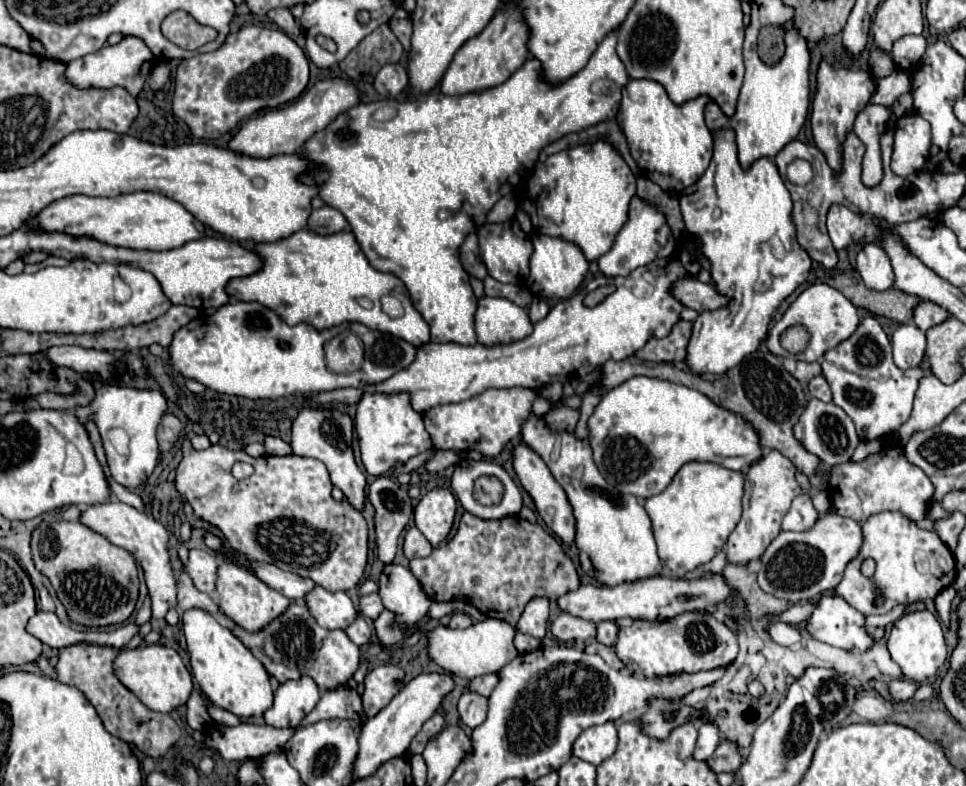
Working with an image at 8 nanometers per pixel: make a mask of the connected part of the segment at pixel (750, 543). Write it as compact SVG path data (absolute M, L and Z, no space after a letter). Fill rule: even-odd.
M770 450L750 466L744 488L742 518L726 542L728 562L734 564L748 564L750 560L758 560L764 554L768 544L776 538L776 534L780 534L782 518L790 510L792 500L800 494L808 494L810 480L786 456L782 456L778 450Z

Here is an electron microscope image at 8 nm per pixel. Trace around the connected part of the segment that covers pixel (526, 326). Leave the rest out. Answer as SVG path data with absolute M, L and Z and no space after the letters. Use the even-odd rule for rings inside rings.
M482 296L476 310L476 336L484 346L510 344L526 338L532 332L532 322L524 308L506 298Z

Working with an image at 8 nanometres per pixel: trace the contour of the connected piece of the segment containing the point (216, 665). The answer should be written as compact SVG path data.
M200 608L186 610L182 616L182 630L186 636L194 680L212 704L240 718L262 716L272 706L272 686L268 682L266 668L228 628L218 624L212 614Z

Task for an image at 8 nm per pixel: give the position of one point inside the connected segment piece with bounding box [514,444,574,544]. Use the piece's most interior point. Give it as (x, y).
(551, 503)

